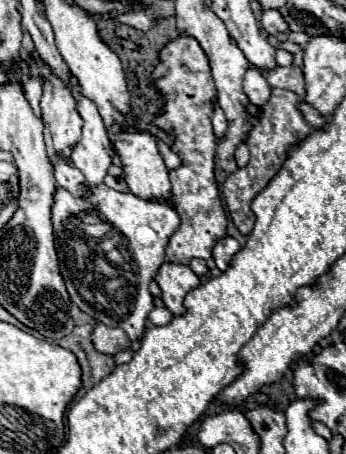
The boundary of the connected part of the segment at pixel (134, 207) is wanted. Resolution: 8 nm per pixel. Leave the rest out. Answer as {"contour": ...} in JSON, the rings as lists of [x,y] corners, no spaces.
{"contour":[[[87,184],[87,190],[91,190],[91,194],[83,194],[83,196],[73,196],[69,190],[65,188],[57,188],[55,190],[55,196],[53,196],[53,210],[51,210],[51,220],[53,220],[53,226],[55,226],[55,232],[63,232],[65,228],[65,216],[75,216],[75,214],[81,214],[81,212],[89,212],[89,210],[95,210],[97,216],[101,216],[105,222],[109,222],[113,228],[121,230],[121,236],[125,236],[127,244],[129,244],[129,254],[131,254],[131,282],[129,282],[129,290],[127,290],[127,316],[117,316],[113,312],[113,308],[107,308],[107,312],[99,312],[97,316],[97,310],[91,308],[81,296],[79,292],[75,290],[73,282],[71,282],[71,276],[69,276],[69,270],[65,266],[65,258],[61,258],[61,274],[63,274],[63,280],[67,284],[67,292],[73,300],[73,304],[79,306],[79,310],[87,312],[89,316],[93,316],[95,320],[99,320],[101,324],[105,326],[117,326],[117,328],[123,328],[125,334],[129,336],[129,340],[139,340],[143,336],[143,330],[145,330],[145,320],[147,320],[147,314],[155,308],[153,306],[153,296],[151,292],[147,290],[149,282],[153,280],[157,268],[165,262],[165,246],[171,238],[171,234],[179,228],[179,214],[175,214],[175,210],[171,206],[165,206],[165,204],[159,204],[159,202],[147,202],[147,200],[141,200],[141,198],[135,198],[131,192],[117,192],[105,184]]]}

